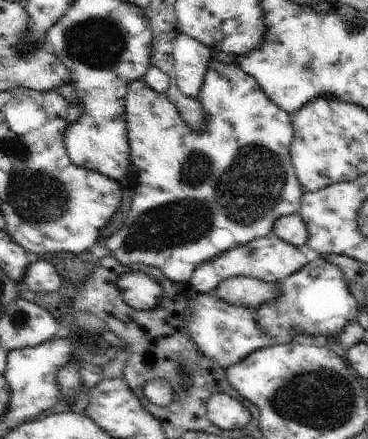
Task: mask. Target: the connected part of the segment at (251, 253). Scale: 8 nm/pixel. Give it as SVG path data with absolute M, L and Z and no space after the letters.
M269 233L267 236L252 240L251 243L225 251L206 263L200 263L189 282L200 293L210 292L212 289L216 289L221 281L234 276L246 276L268 283L278 283L300 271L300 268L308 262L306 255L298 247Z

